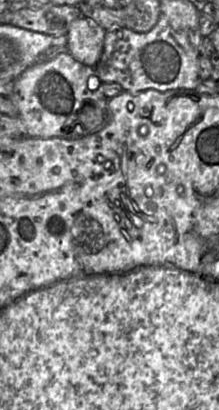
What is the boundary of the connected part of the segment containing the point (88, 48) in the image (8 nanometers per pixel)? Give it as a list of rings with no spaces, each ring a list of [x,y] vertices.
[[[81,17],[72,22],[66,35],[68,52],[78,62],[94,68],[102,55],[105,34],[95,21]]]

